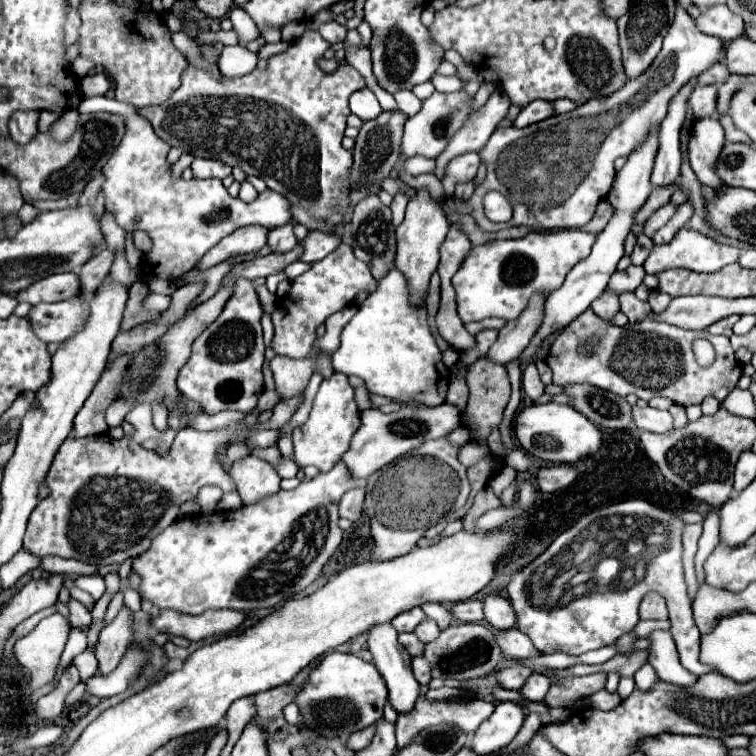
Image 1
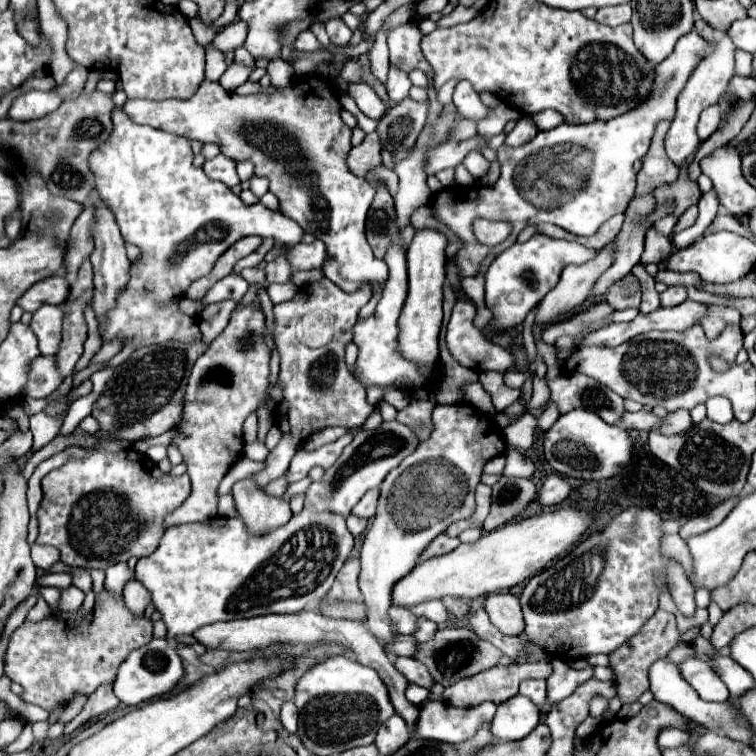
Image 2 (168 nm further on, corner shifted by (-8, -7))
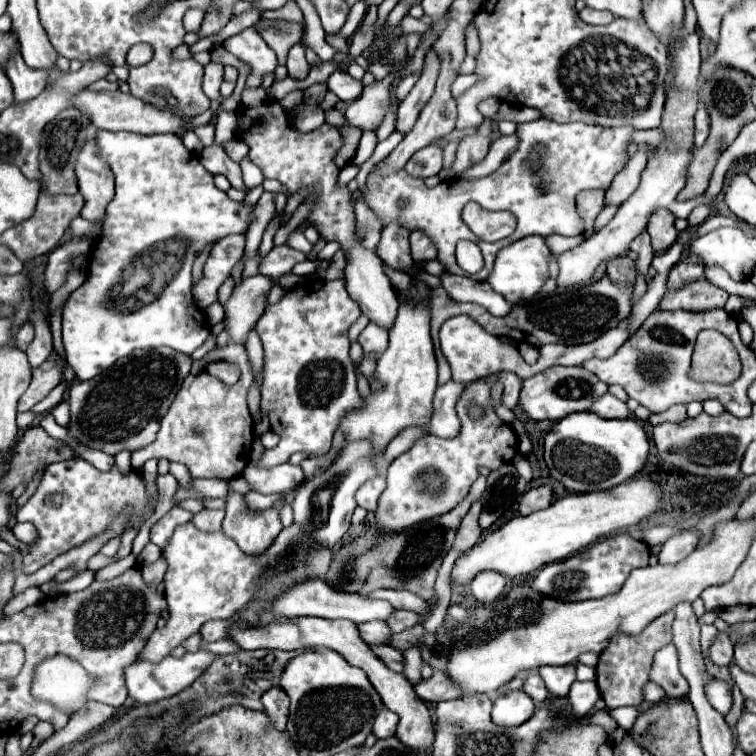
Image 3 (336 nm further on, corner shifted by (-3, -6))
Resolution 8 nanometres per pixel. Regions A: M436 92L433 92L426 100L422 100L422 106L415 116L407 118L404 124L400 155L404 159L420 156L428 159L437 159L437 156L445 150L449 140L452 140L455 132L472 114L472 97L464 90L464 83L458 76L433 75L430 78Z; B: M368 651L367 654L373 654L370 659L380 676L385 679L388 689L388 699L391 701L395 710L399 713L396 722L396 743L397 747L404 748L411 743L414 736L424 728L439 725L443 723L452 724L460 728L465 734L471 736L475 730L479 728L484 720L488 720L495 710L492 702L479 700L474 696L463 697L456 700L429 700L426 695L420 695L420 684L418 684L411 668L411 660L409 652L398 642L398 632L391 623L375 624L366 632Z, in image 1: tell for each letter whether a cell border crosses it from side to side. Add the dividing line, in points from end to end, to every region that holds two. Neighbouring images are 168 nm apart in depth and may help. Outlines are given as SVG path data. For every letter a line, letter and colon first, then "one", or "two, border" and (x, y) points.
A: two, border (463, 89), (448, 93), (436, 92)
B: two, border (420, 695), (409, 711), (399, 713)

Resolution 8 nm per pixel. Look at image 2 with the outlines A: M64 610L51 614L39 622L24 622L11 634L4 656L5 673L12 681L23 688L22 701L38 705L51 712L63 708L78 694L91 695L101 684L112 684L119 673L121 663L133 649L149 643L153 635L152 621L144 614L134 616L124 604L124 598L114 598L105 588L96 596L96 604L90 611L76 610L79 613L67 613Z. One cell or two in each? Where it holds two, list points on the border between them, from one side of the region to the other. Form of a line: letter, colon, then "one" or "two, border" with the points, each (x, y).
A: one

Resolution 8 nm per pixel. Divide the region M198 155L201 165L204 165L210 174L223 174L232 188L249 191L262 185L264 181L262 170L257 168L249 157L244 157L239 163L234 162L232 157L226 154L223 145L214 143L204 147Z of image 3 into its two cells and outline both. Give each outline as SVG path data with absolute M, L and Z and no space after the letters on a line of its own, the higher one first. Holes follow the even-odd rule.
M214 143L212 146L204 147L198 155L201 165L204 165L210 174L223 174L228 178L232 188L249 191L244 184L240 164L226 154L223 145Z
M244 157L239 164L243 174L243 181L247 188L252 189L262 185L262 182L264 181L262 170L257 168L256 165L251 162L249 157Z

